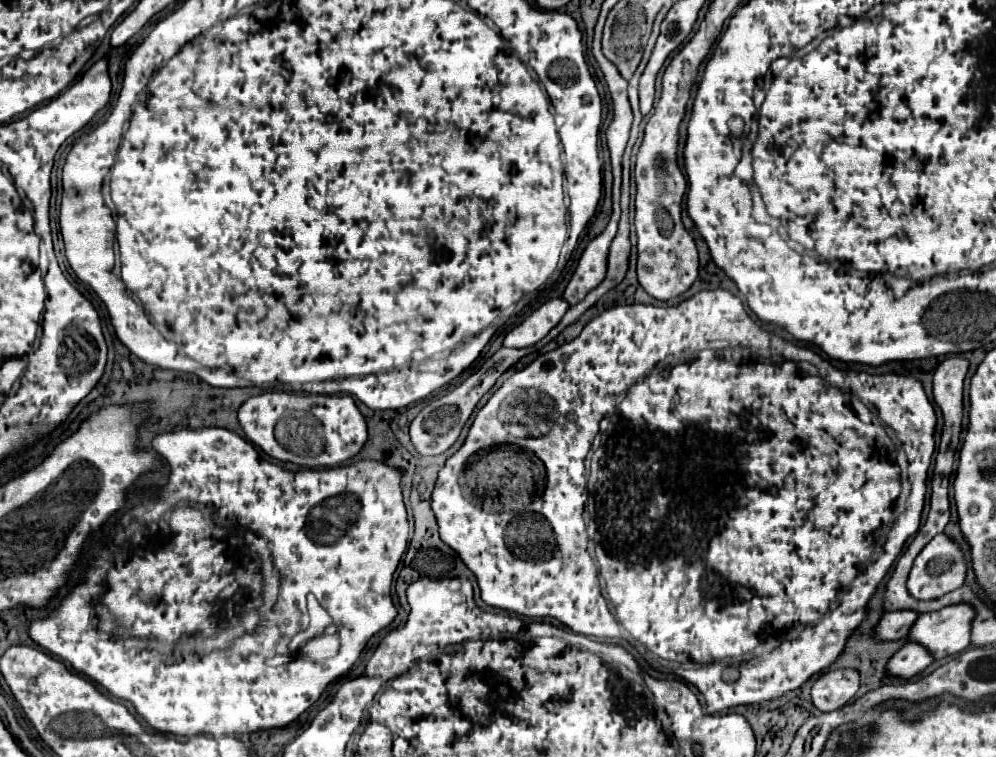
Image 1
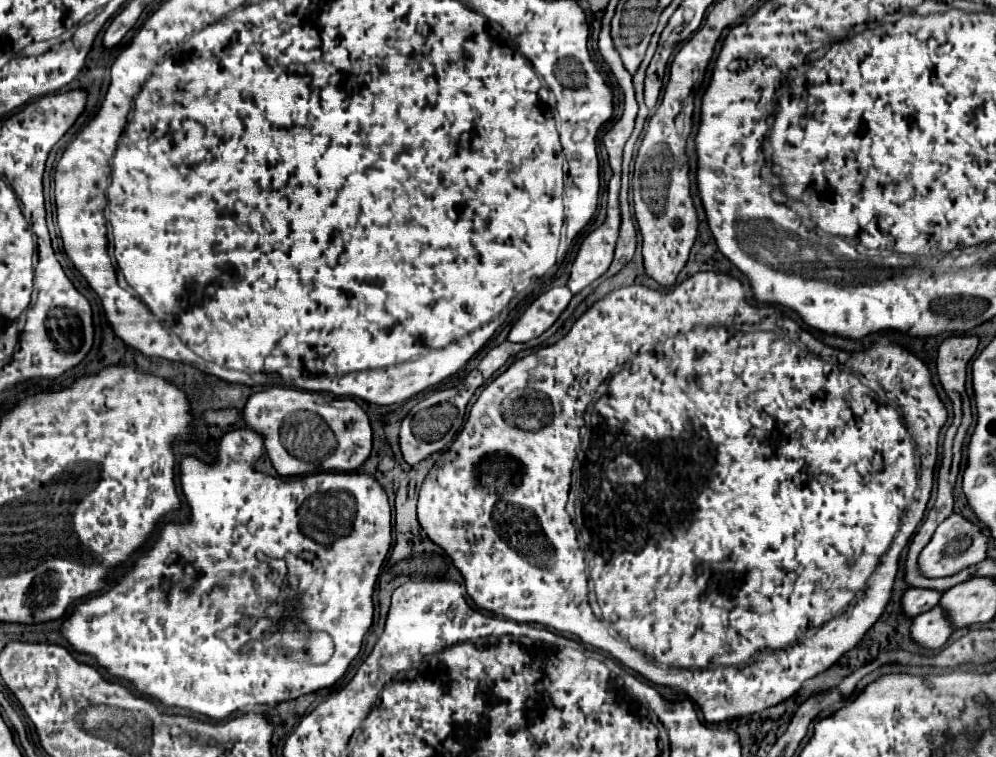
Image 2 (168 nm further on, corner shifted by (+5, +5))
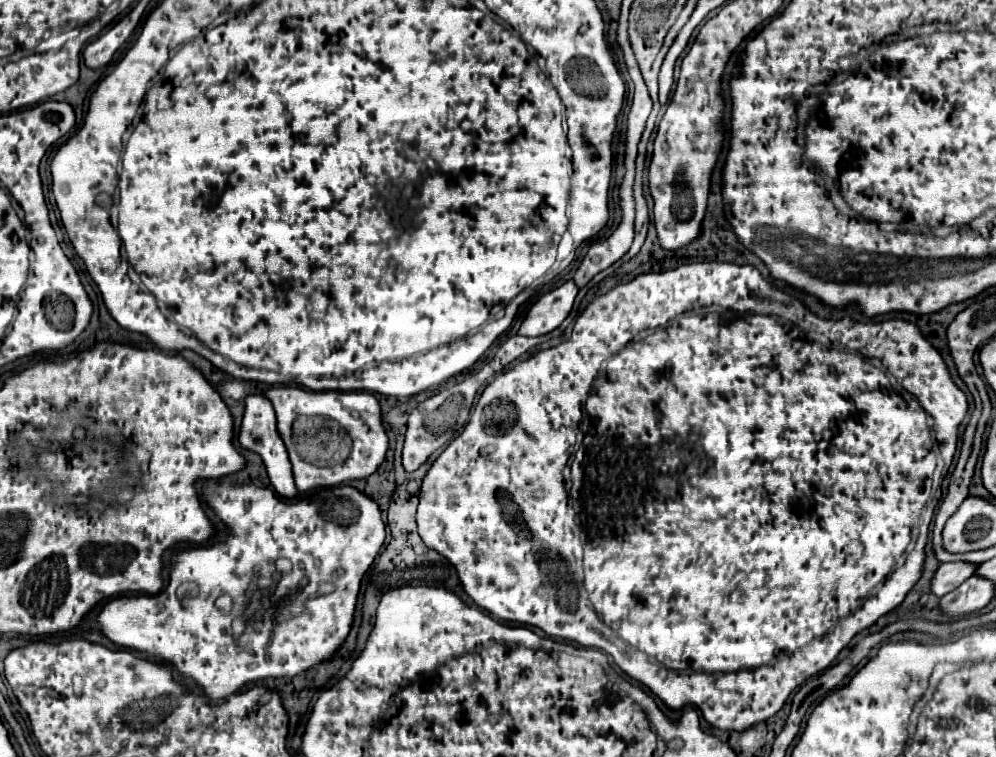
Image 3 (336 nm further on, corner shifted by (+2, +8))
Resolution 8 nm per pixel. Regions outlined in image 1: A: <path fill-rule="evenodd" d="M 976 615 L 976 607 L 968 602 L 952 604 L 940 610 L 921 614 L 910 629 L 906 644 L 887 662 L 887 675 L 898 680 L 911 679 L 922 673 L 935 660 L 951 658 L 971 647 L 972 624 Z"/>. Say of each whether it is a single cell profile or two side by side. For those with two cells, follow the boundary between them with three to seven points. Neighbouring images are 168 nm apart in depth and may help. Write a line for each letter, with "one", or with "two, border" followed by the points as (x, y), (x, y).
A: two, border (907, 641), (921, 643), (935, 659)

